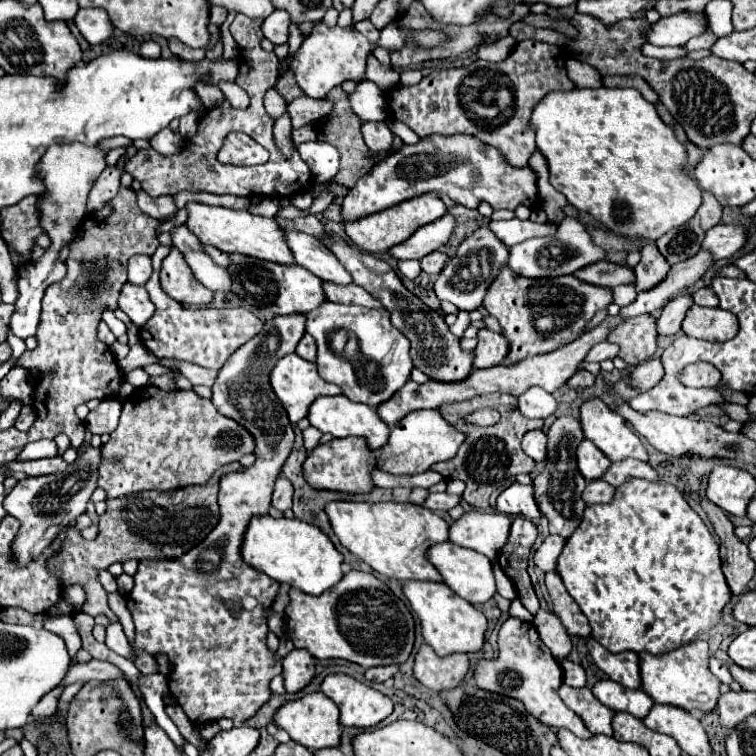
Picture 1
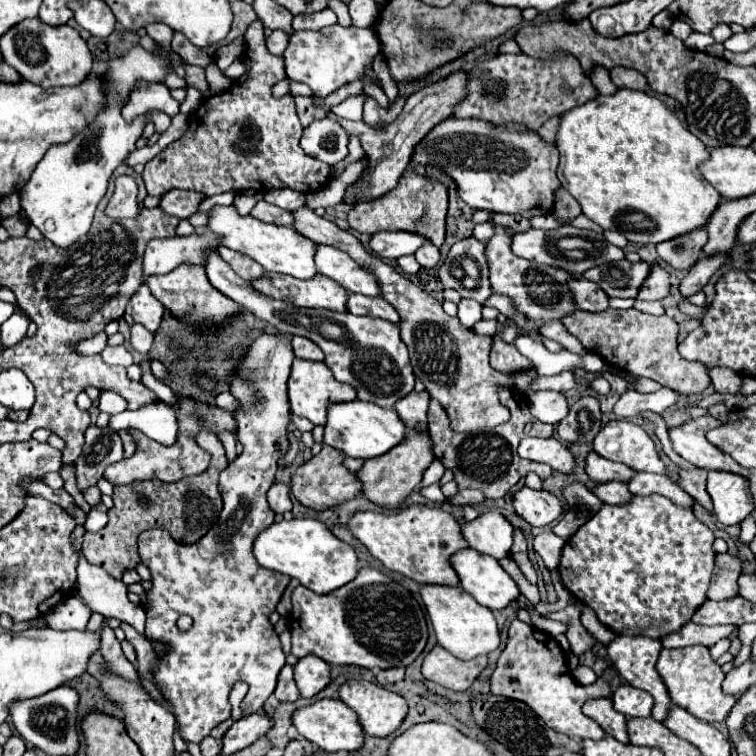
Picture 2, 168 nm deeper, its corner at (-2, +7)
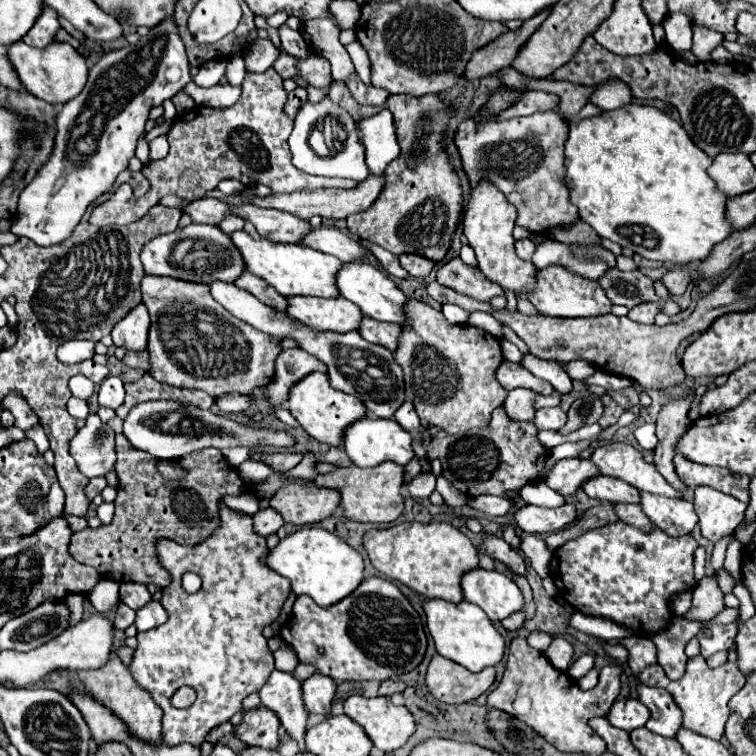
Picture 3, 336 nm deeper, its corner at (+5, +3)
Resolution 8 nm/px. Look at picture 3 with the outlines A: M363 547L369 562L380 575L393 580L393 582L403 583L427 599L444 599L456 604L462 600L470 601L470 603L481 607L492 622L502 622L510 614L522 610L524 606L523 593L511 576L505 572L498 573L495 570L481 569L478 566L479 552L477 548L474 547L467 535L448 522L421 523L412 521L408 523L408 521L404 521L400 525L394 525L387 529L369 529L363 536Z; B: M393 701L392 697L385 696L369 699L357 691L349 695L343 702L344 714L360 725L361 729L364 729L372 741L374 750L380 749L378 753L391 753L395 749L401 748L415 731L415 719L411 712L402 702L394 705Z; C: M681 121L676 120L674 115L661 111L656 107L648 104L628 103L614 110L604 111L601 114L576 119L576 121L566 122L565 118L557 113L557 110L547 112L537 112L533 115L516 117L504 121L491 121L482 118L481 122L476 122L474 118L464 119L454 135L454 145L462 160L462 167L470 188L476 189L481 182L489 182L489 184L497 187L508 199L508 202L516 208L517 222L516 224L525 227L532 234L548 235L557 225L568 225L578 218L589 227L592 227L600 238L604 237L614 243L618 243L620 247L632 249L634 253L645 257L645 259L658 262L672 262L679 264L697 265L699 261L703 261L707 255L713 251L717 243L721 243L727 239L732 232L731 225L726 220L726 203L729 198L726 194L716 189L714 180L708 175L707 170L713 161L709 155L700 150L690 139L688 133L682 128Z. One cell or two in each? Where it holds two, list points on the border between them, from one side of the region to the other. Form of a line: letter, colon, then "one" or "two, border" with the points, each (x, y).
A: two, border (478, 567), (468, 569), (460, 577), (459, 582), (463, 599)
B: one
C: two, border (569, 122), (563, 144), (562, 181), (568, 190), (568, 200), (577, 209), (579, 217)

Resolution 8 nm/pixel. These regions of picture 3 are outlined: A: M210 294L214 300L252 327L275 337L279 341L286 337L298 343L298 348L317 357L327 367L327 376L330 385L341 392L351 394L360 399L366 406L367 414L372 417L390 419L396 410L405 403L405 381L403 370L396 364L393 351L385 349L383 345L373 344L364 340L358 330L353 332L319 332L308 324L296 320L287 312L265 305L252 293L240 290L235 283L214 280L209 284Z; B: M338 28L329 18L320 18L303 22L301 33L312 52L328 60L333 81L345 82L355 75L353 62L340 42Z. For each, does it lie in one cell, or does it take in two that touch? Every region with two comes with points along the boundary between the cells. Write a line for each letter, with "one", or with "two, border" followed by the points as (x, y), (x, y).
A: one
B: one

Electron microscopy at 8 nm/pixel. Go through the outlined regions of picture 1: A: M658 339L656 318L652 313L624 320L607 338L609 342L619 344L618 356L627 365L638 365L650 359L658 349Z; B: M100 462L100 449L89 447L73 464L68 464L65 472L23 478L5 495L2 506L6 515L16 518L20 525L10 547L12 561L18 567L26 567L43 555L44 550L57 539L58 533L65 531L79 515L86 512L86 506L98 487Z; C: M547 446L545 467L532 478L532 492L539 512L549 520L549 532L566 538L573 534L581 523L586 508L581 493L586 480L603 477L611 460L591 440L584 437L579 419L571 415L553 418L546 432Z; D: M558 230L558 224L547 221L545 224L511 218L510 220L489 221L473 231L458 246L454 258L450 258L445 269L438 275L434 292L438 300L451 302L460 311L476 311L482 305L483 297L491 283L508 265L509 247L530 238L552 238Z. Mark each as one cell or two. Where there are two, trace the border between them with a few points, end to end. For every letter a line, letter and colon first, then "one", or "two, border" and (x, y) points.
A: one
B: one
C: two, border (583, 436), (575, 449), (575, 463), (580, 473), (586, 479)
D: two, border (487, 223), (488, 227), (508, 247)

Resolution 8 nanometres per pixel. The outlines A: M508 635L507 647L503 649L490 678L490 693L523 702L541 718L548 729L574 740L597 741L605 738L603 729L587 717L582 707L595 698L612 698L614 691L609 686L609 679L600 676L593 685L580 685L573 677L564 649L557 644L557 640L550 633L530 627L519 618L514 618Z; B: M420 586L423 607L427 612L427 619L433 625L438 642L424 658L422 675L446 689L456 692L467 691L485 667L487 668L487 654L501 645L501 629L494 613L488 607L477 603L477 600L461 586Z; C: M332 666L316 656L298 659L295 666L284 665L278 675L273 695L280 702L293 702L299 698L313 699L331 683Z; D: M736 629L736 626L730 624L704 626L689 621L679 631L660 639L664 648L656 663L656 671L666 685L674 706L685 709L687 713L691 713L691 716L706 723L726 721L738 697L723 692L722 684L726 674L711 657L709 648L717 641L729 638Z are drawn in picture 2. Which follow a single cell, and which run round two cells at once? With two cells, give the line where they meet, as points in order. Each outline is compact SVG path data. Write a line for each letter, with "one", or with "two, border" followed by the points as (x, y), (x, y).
A: one
B: two, border (437, 644), (440, 644), (461, 659), (470, 659), (483, 654), (486, 656)
C: two, border (294, 666), (294, 680), (301, 697)
D: two, border (664, 648), (675, 648), (692, 644), (702, 644), (708, 648)

